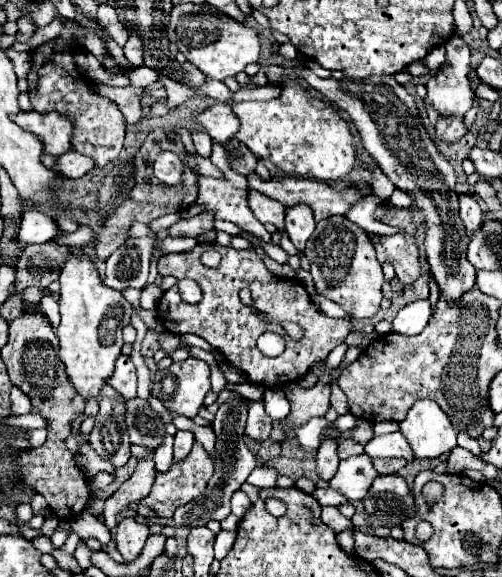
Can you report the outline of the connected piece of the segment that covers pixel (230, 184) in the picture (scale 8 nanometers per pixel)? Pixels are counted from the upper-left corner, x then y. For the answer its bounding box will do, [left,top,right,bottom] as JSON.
[196,144,272,242]

